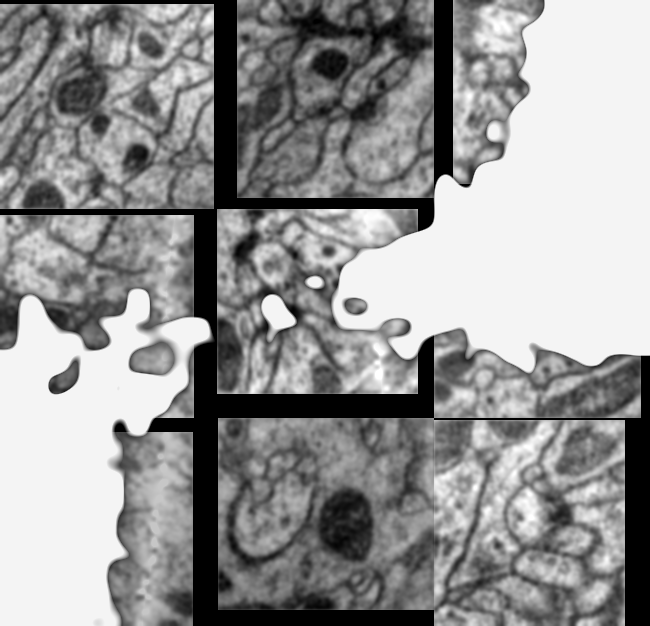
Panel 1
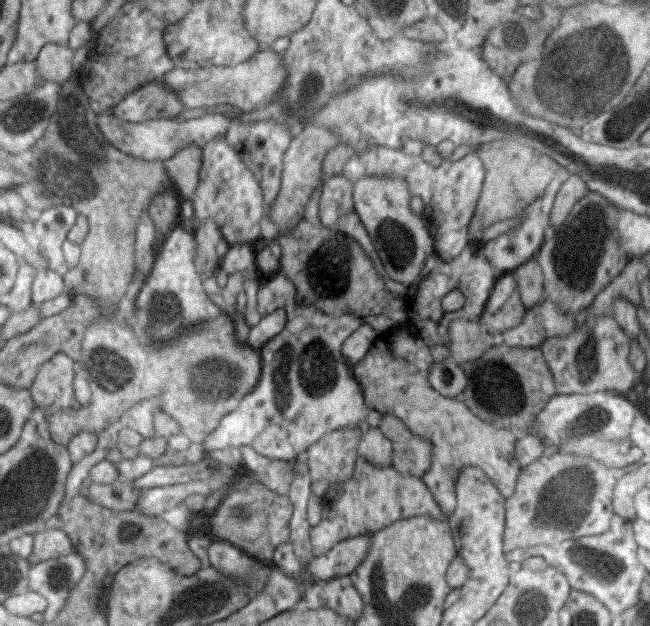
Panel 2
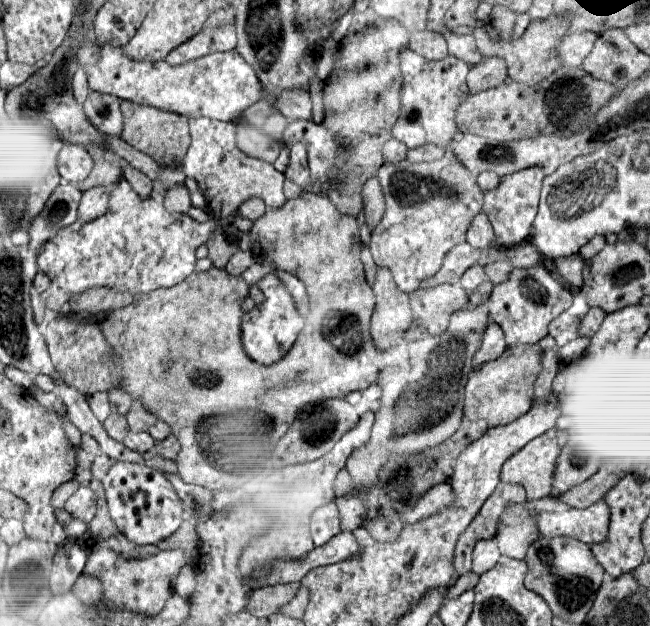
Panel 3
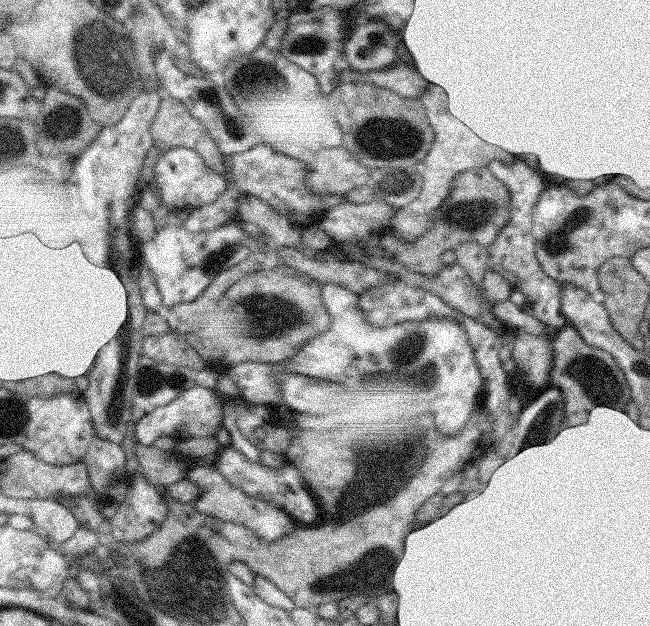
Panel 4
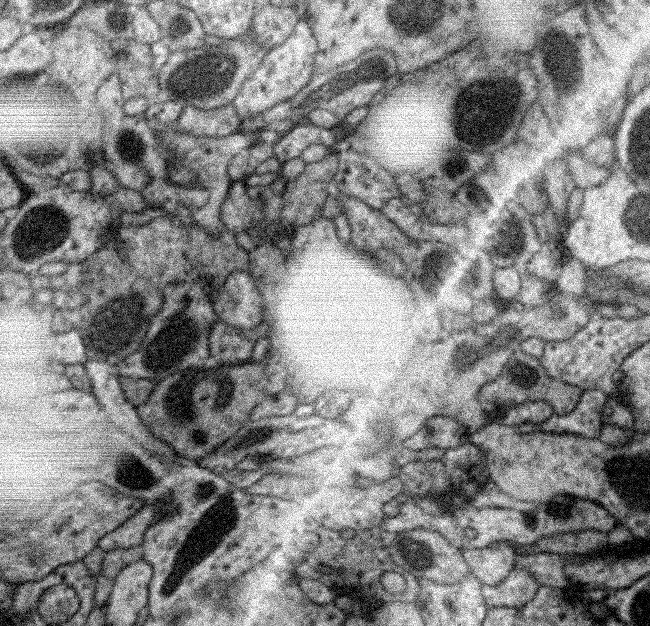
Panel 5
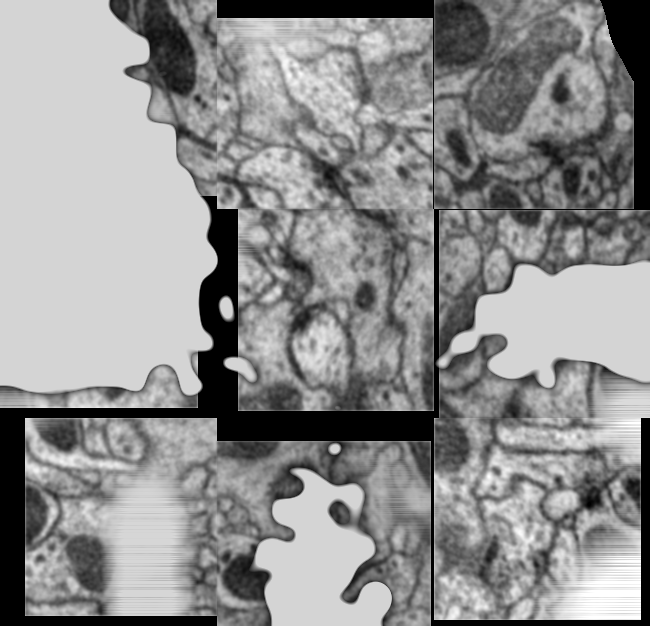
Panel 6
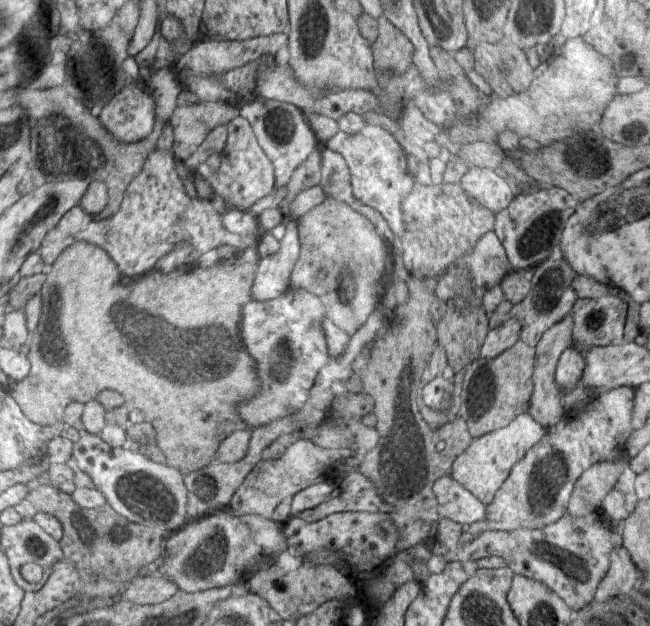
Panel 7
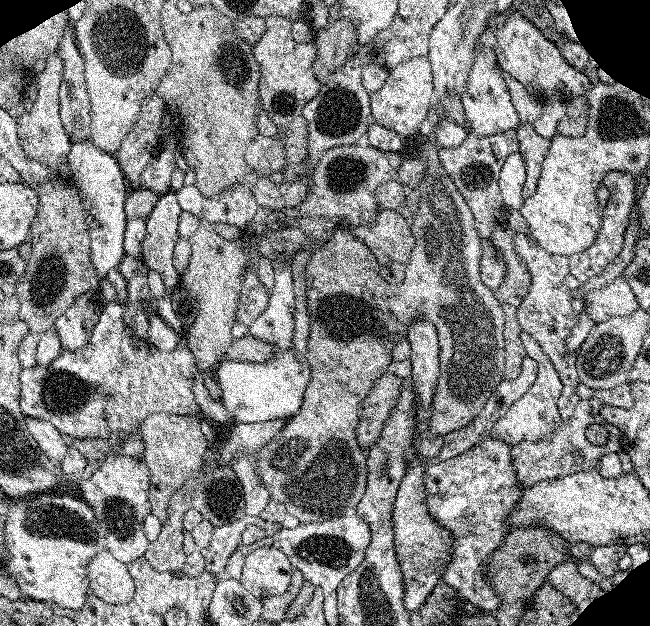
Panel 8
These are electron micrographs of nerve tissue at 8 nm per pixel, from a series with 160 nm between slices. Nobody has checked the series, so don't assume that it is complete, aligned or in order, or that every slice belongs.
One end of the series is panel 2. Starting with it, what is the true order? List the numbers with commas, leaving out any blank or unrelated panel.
2, 4, 7, 6, 3, 1, 8, 5

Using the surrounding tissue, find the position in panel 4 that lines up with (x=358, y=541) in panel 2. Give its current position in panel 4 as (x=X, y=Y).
(x=546, y=265)

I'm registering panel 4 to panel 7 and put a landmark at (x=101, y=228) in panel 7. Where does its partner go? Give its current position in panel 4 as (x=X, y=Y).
(x=263, y=554)

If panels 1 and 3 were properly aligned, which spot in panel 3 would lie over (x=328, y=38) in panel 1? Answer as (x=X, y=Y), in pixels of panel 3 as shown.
(x=531, y=266)

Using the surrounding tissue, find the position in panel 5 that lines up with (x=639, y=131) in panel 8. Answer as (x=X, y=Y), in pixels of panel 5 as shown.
(x=645, y=518)

